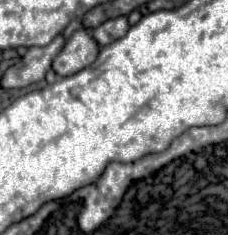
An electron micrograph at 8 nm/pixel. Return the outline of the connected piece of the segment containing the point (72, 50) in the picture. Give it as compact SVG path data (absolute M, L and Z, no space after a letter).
M79 29L71 35L71 39L67 39L59 55L53 59L53 71L59 77L73 75L89 67L89 63L97 59L97 53L99 53L99 45L87 35L85 29Z

